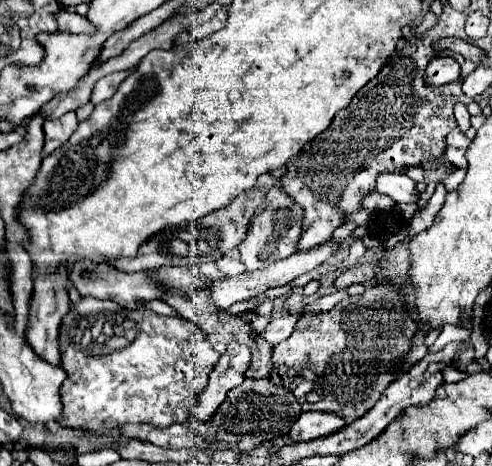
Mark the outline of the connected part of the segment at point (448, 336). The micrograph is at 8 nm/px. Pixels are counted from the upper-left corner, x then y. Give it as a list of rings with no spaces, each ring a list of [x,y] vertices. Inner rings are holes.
[[[445,325],[442,328],[437,340],[428,347],[428,353],[440,351],[451,342],[463,342],[470,338],[472,329],[466,329],[459,326]]]

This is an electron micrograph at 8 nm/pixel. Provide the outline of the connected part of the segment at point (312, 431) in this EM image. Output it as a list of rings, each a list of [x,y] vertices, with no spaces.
[[[305,411],[295,421],[295,425],[291,427],[289,437],[293,441],[297,441],[297,443],[303,443],[303,441],[319,439],[319,437],[331,435],[335,431],[341,431],[343,425],[347,425],[347,421],[343,421],[335,413],[327,413],[327,411]]]

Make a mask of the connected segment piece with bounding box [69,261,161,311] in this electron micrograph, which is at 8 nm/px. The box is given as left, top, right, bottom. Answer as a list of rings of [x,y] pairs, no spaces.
[[[83,261],[83,263],[77,263],[73,267],[73,271],[69,273],[73,285],[77,287],[77,291],[87,297],[95,297],[95,299],[111,299],[119,305],[123,305],[125,309],[139,309],[143,301],[151,301],[151,299],[159,299],[159,287],[153,279],[147,279],[143,273],[123,273],[119,269],[115,269],[113,265],[107,265],[107,263],[89,263],[89,261]]]

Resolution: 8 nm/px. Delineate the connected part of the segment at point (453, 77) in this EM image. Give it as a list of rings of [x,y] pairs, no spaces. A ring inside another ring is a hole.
[[[435,57],[425,69],[425,81],[427,81],[427,85],[439,87],[439,85],[445,85],[445,83],[457,81],[459,73],[461,73],[461,69],[459,69],[459,63],[455,59]]]

